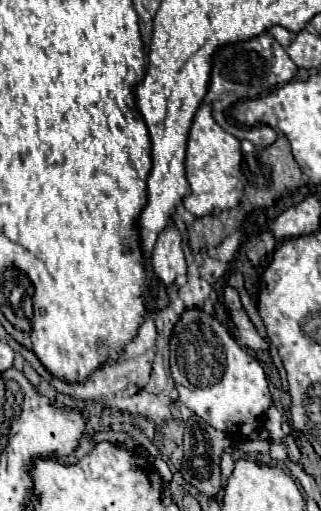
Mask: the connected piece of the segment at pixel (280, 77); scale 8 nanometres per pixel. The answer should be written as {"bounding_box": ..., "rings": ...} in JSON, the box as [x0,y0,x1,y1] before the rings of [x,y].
{"bounding_box":[204,32,296,148],"rings":[[[262,32],[254,38],[248,40],[240,40],[240,42],[232,42],[232,44],[224,44],[216,58],[212,58],[212,72],[210,72],[210,84],[208,84],[208,92],[204,96],[204,102],[208,106],[212,106],[212,116],[214,120],[232,136],[236,136],[238,140],[250,140],[254,146],[258,148],[266,148],[276,140],[276,132],[272,128],[242,128],[238,124],[226,124],[226,108],[234,106],[240,100],[248,100],[248,98],[258,98],[266,92],[270,92],[272,88],[286,84],[292,80],[292,76],[296,74],[296,64],[290,60],[290,56],[286,54],[286,50],[272,38],[270,32]]]}

